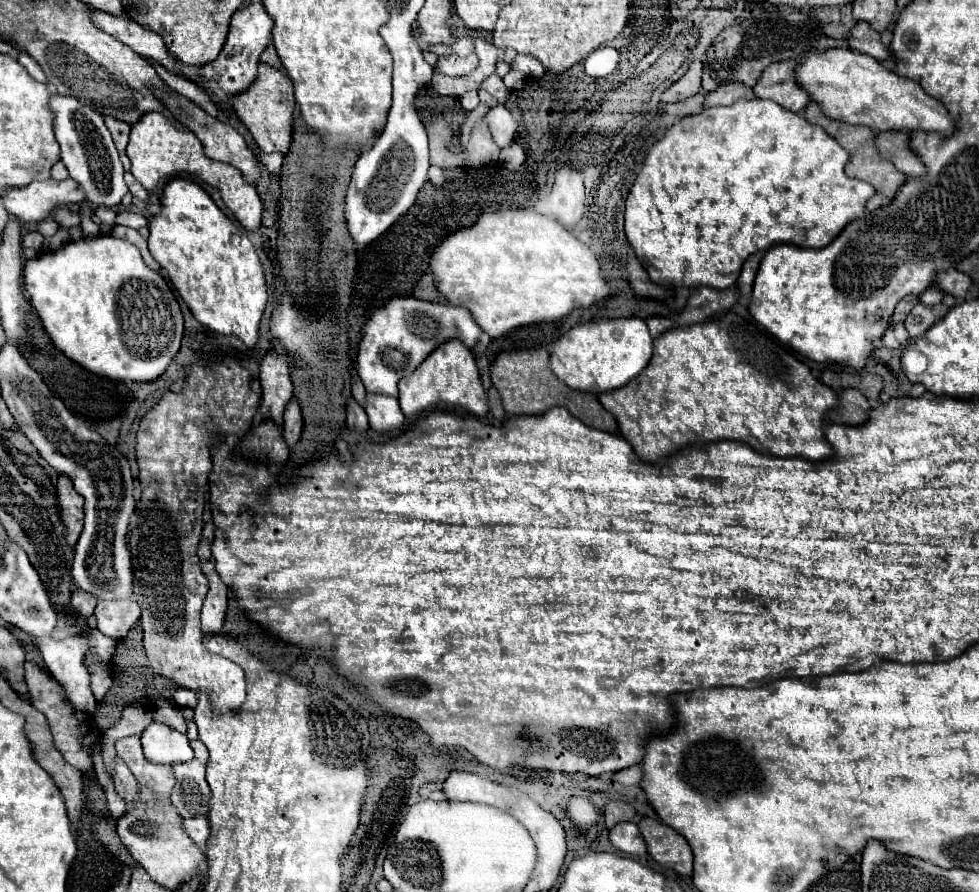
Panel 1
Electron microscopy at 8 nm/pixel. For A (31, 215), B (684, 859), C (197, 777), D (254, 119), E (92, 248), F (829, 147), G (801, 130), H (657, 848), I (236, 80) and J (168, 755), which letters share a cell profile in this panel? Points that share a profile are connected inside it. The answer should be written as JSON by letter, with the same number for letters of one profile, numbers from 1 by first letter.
{"A":1,"B":2,"C":3,"D":4,"E":5,"F":6,"G":6,"H":2,"I":7,"J":8}

